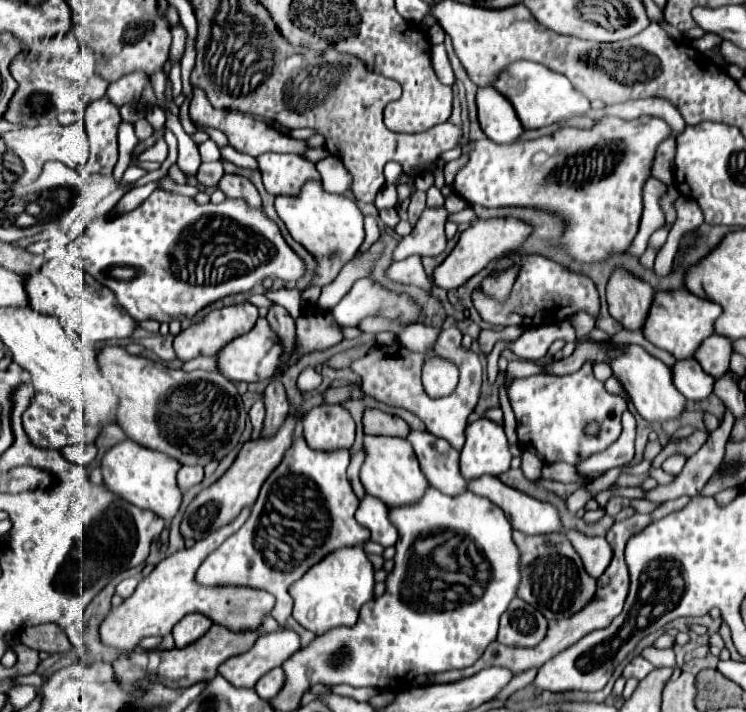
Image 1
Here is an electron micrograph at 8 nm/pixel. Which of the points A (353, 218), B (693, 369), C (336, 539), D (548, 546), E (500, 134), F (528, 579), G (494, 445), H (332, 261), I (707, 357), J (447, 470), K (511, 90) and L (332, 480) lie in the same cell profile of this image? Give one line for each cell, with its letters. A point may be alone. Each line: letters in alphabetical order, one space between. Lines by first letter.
A H
B
C L
D F
E
G
I
J
K

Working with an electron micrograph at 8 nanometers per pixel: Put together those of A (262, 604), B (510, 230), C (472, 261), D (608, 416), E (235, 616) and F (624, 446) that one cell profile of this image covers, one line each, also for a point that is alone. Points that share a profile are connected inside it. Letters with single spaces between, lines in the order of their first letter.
A E
B C
D
F

